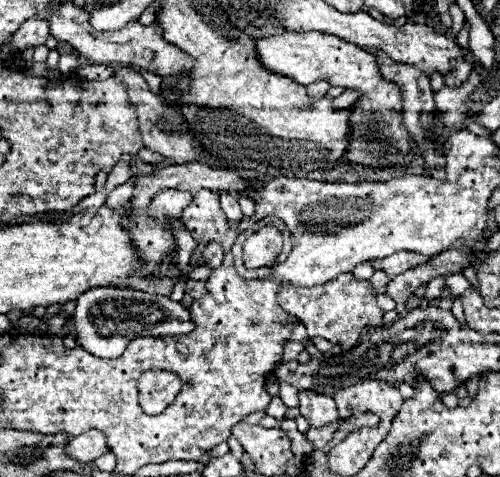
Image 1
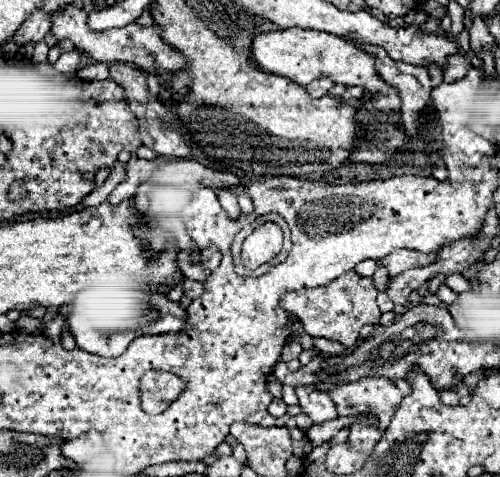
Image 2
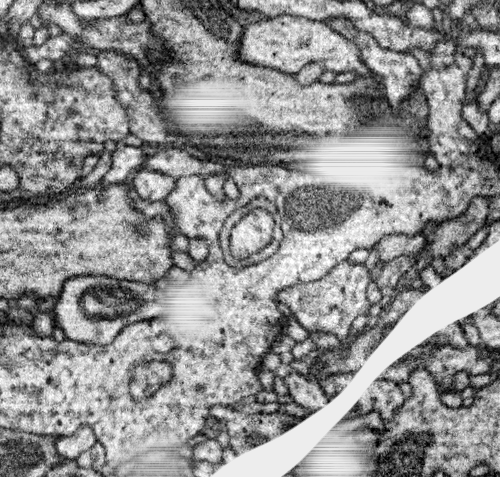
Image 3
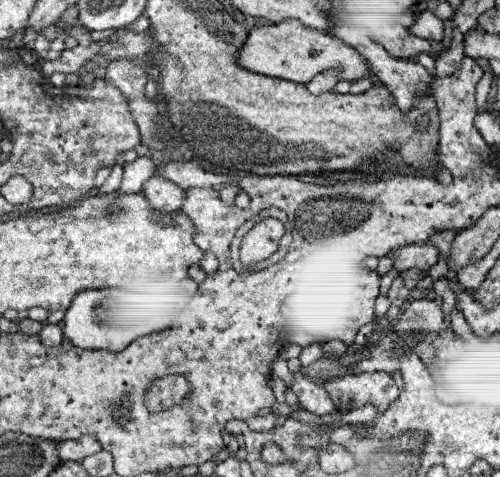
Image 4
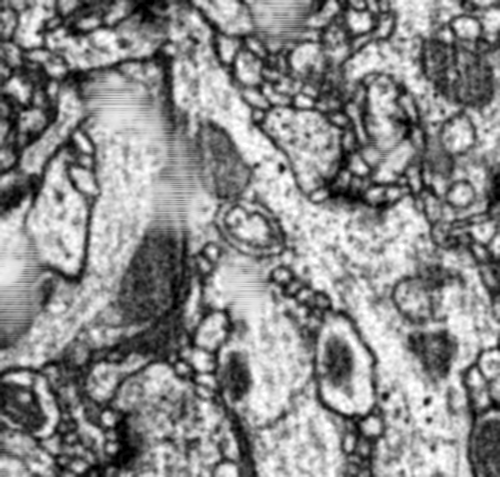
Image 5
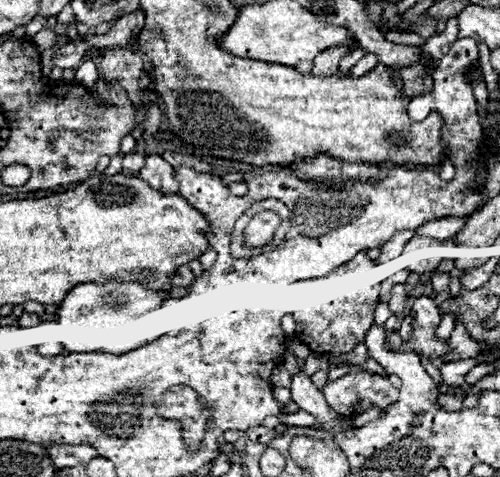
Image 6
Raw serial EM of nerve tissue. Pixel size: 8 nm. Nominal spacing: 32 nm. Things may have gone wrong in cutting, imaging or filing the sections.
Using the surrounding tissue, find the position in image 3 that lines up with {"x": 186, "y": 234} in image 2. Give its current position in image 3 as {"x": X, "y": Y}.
{"x": 173, "y": 221}

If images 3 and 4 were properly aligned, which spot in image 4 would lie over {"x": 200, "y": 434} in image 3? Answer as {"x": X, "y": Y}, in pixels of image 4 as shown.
{"x": 218, "y": 452}

